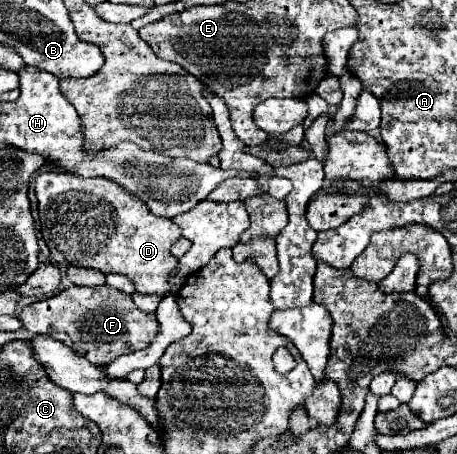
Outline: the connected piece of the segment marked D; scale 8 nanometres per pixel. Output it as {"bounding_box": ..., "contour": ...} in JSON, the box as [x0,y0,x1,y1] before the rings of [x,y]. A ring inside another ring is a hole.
{"bounding_box":[36,173,182,293],"contour":[[[40,173],[36,177],[36,199],[40,209],[42,237],[50,249],[50,257],[58,265],[76,265],[90,267],[102,273],[120,273],[126,275],[138,293],[172,293],[172,277],[178,265],[178,259],[172,257],[170,247],[182,237],[180,227],[172,219],[156,217],[144,201],[138,201],[136,195],[124,191],[116,181],[108,177],[72,177],[70,173]]]}

